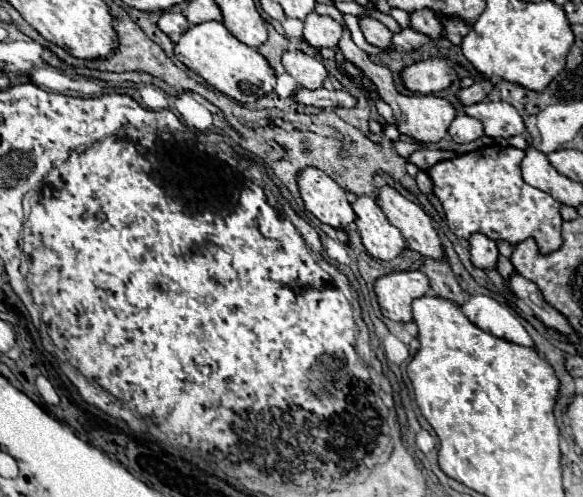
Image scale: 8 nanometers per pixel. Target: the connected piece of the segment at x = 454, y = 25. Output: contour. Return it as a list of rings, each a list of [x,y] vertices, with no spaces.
[[[448,19],[446,25],[444,25],[444,33],[446,37],[454,43],[454,45],[460,45],[462,37],[470,31],[472,27],[468,23],[464,23],[464,19]]]

